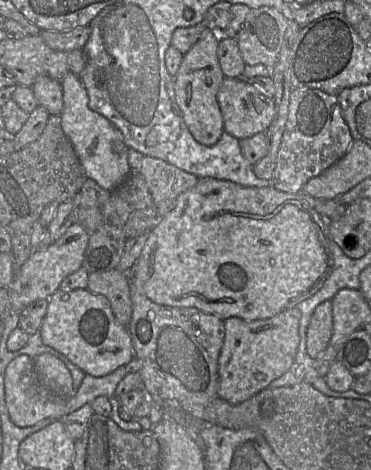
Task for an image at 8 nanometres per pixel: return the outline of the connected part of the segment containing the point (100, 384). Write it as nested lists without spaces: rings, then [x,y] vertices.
[[[123,365],[101,377],[85,374],[79,388],[74,389],[73,396],[67,401],[67,414],[79,409],[85,404],[90,404],[99,396],[105,396],[107,398],[113,397],[119,382],[127,373],[129,372],[127,372],[125,365]]]

